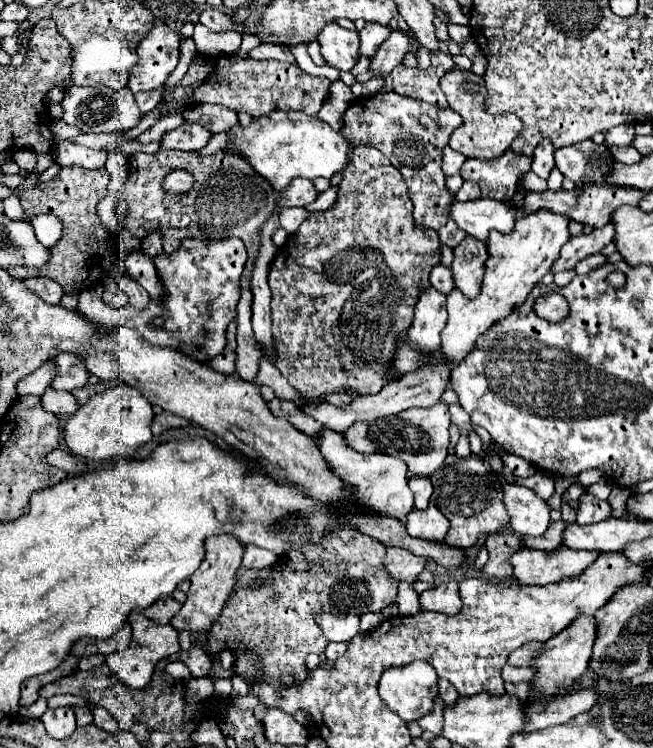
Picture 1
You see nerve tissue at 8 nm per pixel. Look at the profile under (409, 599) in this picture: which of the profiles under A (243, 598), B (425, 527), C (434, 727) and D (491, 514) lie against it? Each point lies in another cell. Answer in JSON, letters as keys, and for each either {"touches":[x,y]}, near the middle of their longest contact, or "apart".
{"A":{"touches":[397,591]},"B":"apart","C":"apart","D":"apart"}

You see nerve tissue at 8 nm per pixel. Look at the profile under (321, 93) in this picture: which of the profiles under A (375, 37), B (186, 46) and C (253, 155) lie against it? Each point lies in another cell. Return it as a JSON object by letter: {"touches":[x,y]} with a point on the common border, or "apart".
{"A":"apart","B":{"touches":[182,77]},"C":{"touches":[285,110]}}

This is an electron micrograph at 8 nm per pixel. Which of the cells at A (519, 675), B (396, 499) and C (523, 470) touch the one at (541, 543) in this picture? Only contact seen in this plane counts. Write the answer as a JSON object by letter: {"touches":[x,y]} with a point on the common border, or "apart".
{"A":"apart","B":"apart","C":"apart"}

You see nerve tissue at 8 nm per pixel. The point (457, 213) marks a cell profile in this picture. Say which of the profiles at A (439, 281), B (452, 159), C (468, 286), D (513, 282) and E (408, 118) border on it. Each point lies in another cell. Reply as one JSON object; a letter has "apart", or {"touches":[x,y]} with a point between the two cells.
{"A":"apart","B":"apart","C":{"touches":[476,238]},"D":{"touches":[501,231]},"E":{"touches":[454,220]}}

